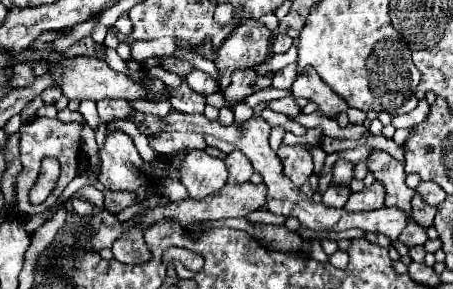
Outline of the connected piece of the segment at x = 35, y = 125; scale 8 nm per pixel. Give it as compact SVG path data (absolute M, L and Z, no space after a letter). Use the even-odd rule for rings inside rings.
M36 117L30 123L24 123L20 127L20 161L24 165L20 177L18 177L18 205L16 211L20 215L36 215L46 211L50 205L54 205L58 201L58 197L62 195L62 189L74 179L74 157L76 157L76 147L80 147L82 143L82 125L80 123L62 123L60 119L46 119L46 117ZM44 157L56 157L60 161L60 179L56 183L56 189L48 195L48 199L42 205L32 205L30 203L30 189L34 187L38 175L40 175L40 161Z

